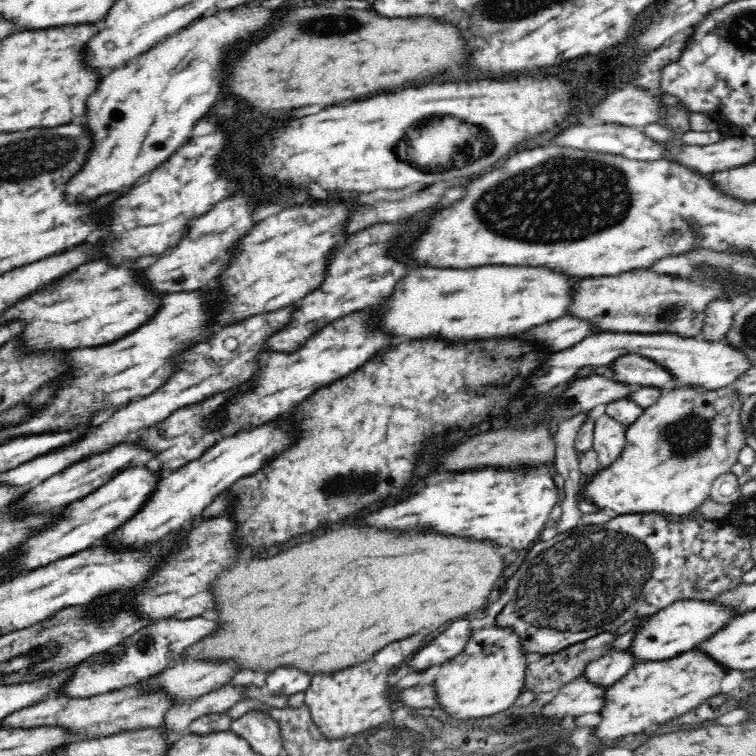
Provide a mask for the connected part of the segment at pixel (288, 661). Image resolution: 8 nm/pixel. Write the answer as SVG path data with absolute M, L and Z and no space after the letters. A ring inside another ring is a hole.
M366 524L344 526L336 532L328 532L320 538L314 538L314 540L298 544L298 546L286 550L286 552L280 552L278 556L272 556L272 558L266 558L266 560L242 560L234 568L224 572L214 582L216 602L220 604L216 620L222 624L222 628L216 636L208 636L206 640L202 640L202 642L194 644L192 648L188 648L184 654L186 654L186 658L200 658L200 660L232 660L240 668L266 670L266 672L272 672L278 666L295 666L312 674L332 673L340 669L350 668L352 665L363 663L364 660L372 658L376 652L380 652L380 648L384 648L384 646L388 646L396 640L404 640L408 636L414 636L416 632L422 632L424 628L436 628L436 626L452 620L454 616L464 616L464 614L470 614L470 612L478 610L480 606L484 606L488 602L490 592L494 590L494 584L502 576L504 566L506 566L504 558L496 550L498 548L494 544L464 540L464 538L458 538L458 536L444 536L440 532L430 532L430 530L422 532L422 534L402 534L400 536L400 534L394 534L394 532L370 528Z

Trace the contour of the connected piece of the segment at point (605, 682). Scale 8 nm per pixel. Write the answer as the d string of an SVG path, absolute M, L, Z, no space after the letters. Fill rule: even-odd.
M612 646L608 652L586 665L583 675L600 686L612 686L628 674L628 671L638 662L630 648L617 649Z

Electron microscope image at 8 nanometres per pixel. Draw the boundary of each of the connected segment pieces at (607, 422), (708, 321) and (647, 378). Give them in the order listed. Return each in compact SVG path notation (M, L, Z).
M606 413L595 420L593 449L602 468L609 467L624 450L627 427Z
M712 301L705 312L703 324L704 341L723 342L734 322L734 306L730 301Z
M630 353L617 358L614 363L614 372L610 375L615 381L633 387L654 387L662 390L669 382L678 385L673 374L649 358Z

